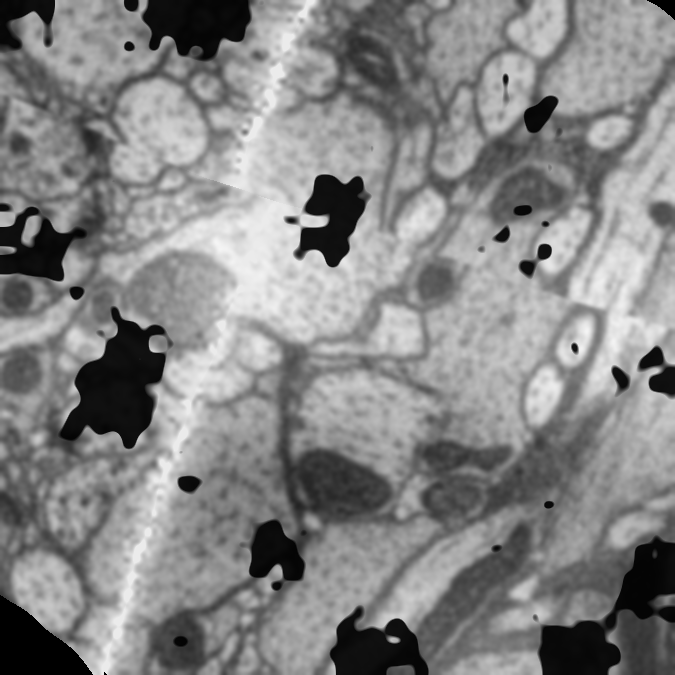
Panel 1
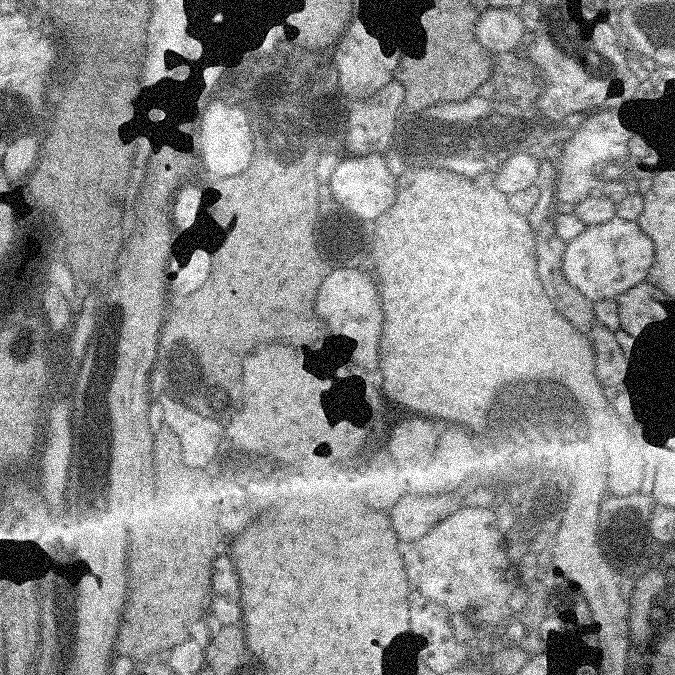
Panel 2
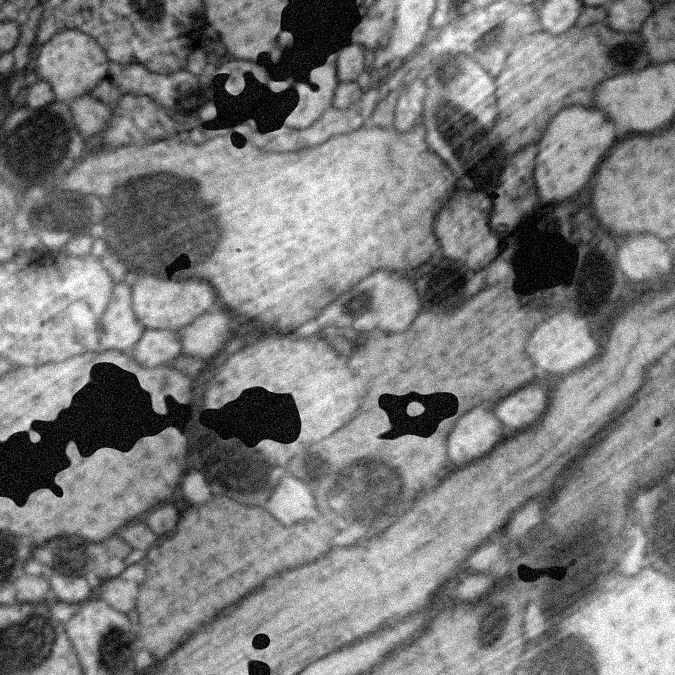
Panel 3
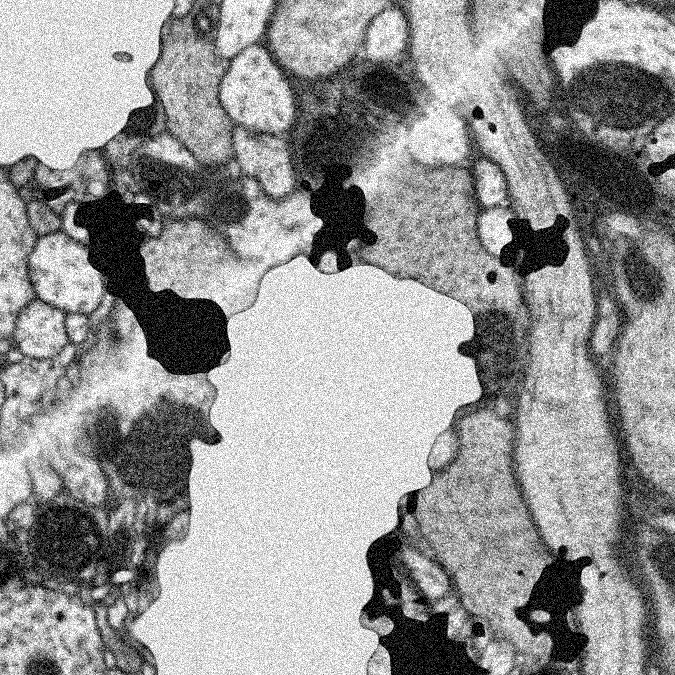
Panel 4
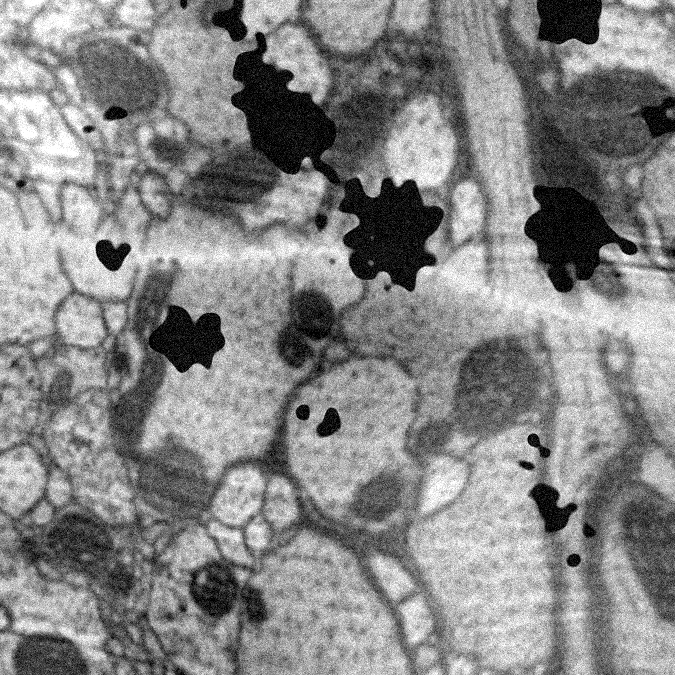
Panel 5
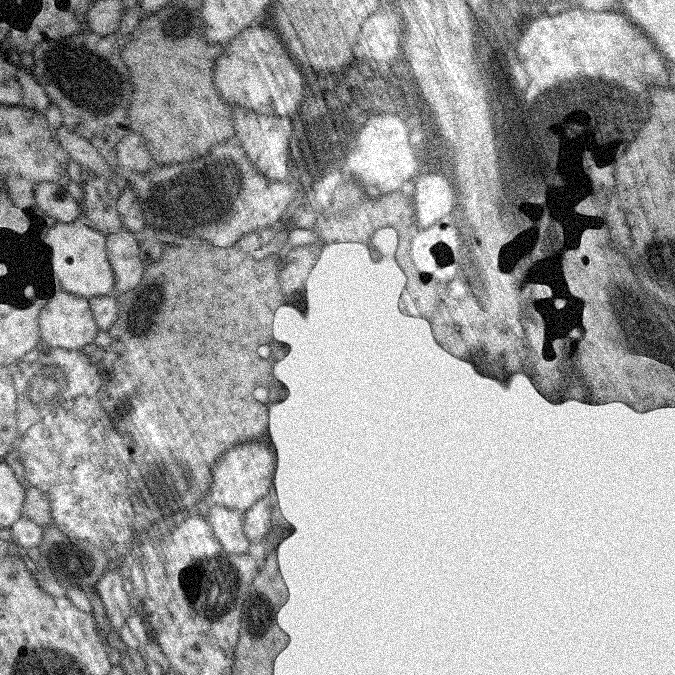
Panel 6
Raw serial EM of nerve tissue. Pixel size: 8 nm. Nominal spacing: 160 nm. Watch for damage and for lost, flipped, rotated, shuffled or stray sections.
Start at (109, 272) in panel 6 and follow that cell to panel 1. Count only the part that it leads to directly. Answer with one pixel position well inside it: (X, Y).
(162, 124)

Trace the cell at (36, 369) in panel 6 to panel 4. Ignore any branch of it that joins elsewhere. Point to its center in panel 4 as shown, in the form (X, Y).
(31, 383)

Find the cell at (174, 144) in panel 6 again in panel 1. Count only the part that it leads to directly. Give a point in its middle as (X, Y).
(460, 44)

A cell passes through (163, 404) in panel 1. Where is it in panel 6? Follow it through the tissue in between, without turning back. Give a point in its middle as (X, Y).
(228, 526)

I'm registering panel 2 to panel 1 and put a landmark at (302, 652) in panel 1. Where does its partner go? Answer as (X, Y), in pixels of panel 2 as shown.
(142, 617)

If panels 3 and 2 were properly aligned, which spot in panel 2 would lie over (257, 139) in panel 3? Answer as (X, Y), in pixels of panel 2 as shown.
(592, 318)

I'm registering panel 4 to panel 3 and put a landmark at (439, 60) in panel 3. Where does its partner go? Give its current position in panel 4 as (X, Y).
(135, 157)

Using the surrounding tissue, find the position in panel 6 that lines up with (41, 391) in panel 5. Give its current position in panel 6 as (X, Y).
(21, 406)

